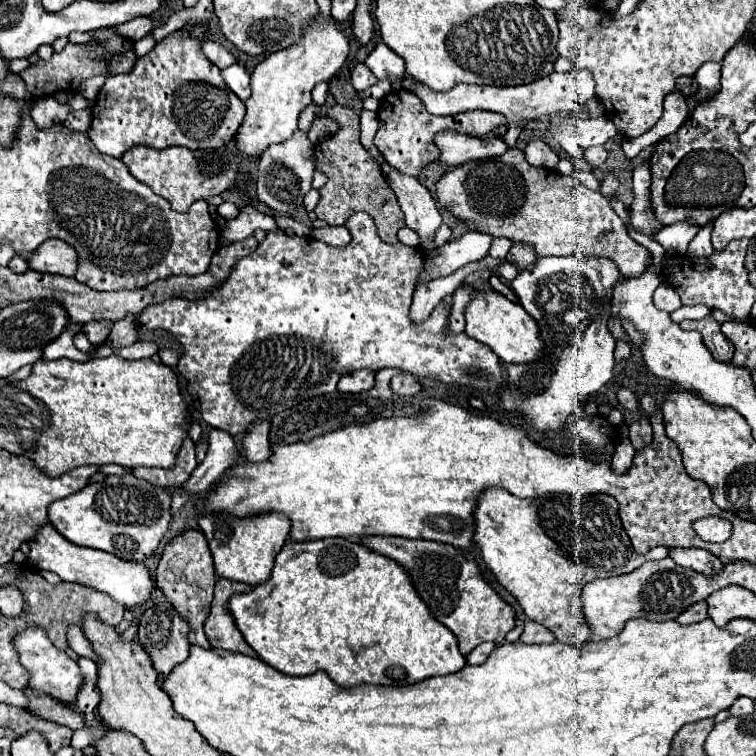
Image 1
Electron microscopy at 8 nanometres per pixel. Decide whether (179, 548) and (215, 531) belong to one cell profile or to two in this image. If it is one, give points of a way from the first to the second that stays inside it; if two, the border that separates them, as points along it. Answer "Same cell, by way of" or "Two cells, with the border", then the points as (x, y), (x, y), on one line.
Two cells, with the border (199, 530), (206, 536), (213, 557), (213, 566), (217, 578)

